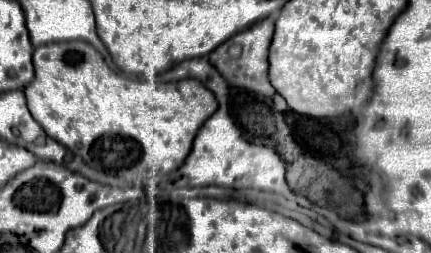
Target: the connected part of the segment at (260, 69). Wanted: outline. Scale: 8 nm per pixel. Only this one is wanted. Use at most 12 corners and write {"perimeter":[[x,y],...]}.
{"perimeter":[[275,18],[209,54],[231,86],[277,94],[267,60]]}

